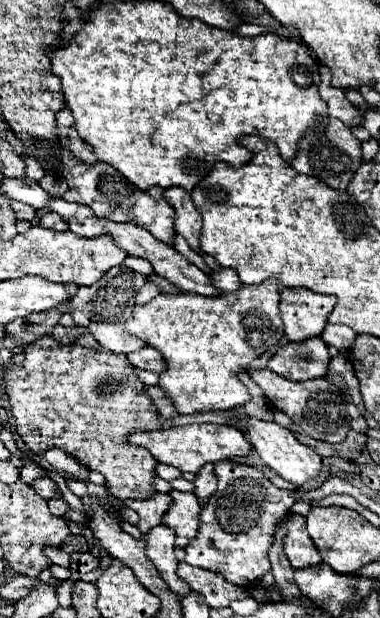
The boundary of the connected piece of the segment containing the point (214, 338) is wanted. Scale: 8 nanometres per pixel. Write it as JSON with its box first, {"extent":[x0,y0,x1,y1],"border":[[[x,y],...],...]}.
{"extent":[126,276,284,414],"border":[[[272,276],[258,286],[242,286],[236,292],[220,292],[220,296],[158,294],[134,308],[126,328],[166,358],[168,370],[160,374],[160,388],[172,396],[180,414],[232,410],[250,400],[248,388],[238,380],[238,372],[266,354],[268,346],[278,346],[284,336],[284,322],[278,312],[278,284],[280,280]]]}

